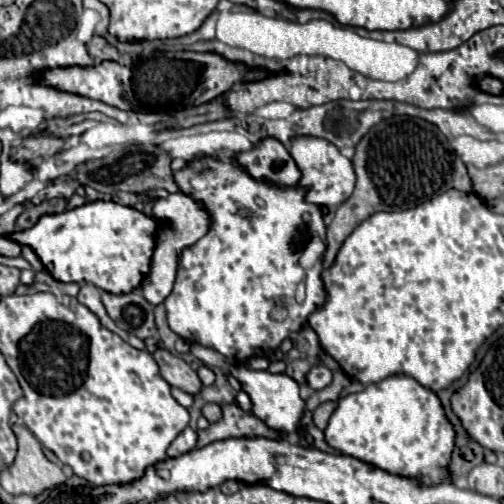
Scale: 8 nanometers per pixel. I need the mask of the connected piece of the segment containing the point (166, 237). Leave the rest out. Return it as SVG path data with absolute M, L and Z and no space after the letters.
M180 190L170 194L168 198L156 200L152 214L162 222L168 220L168 224L164 224L164 228L158 230L158 242L152 256L152 268L150 268L148 278L142 282L142 294L144 298L150 300L150 304L160 304L172 292L172 284L176 280L176 266L178 266L178 258L182 250L196 244L196 240L200 240L208 232L212 218L200 202L196 202L190 194L180 192Z

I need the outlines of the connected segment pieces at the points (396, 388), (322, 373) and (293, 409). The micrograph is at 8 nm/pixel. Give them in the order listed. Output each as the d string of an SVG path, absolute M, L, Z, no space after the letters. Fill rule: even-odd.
M390 376L384 378L382 382L366 386L362 392L338 398L338 408L332 414L324 434L326 434L326 442L338 452L360 458L368 464L374 464L398 476L414 476L422 484L438 484L448 480L450 476L446 466L454 450L454 428L446 420L442 404L436 398L436 394L420 386L410 376Z
M322 364L312 366L312 370L310 370L310 374L308 374L308 386L310 386L312 390L322 390L322 388L326 388L330 382L332 382L332 372L330 372L326 366L322 366Z
M234 364L230 366L230 374L242 384L242 390L250 396L252 400L252 414L258 416L268 428L274 428L280 432L282 438L288 434L294 434L298 430L300 418L304 414L304 400L298 394L298 382L290 378L288 374L272 374L268 370L250 370L244 364Z

